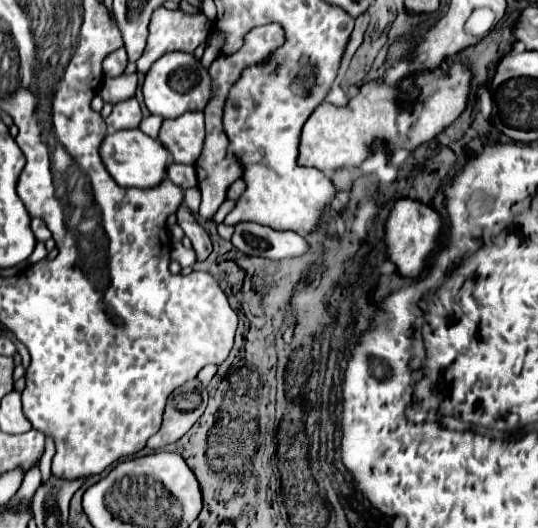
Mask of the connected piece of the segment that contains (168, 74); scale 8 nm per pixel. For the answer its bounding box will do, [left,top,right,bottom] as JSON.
[143,53,211,119]

